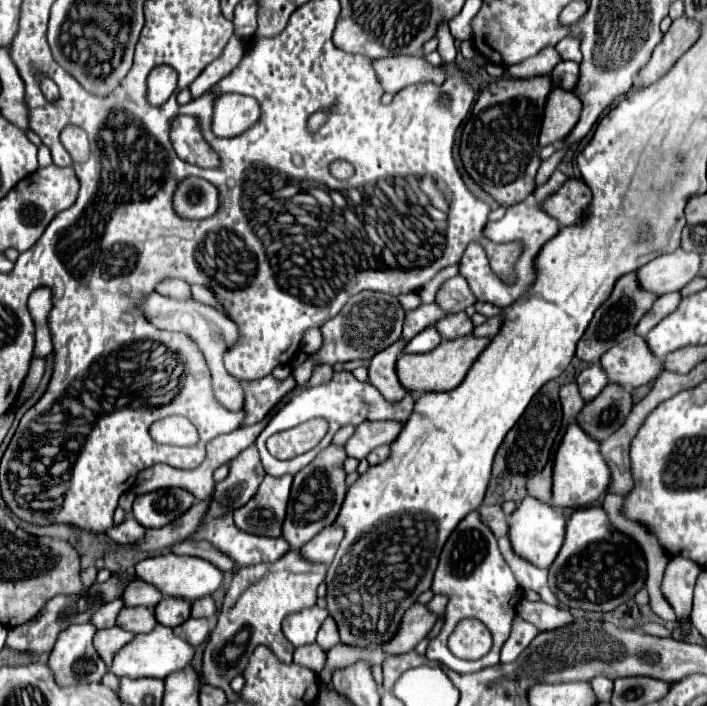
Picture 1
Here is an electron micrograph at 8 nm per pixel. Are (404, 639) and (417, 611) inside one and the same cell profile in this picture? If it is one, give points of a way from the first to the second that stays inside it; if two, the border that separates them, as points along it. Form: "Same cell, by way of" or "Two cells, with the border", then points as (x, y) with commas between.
Same cell, by way of (407, 625)

